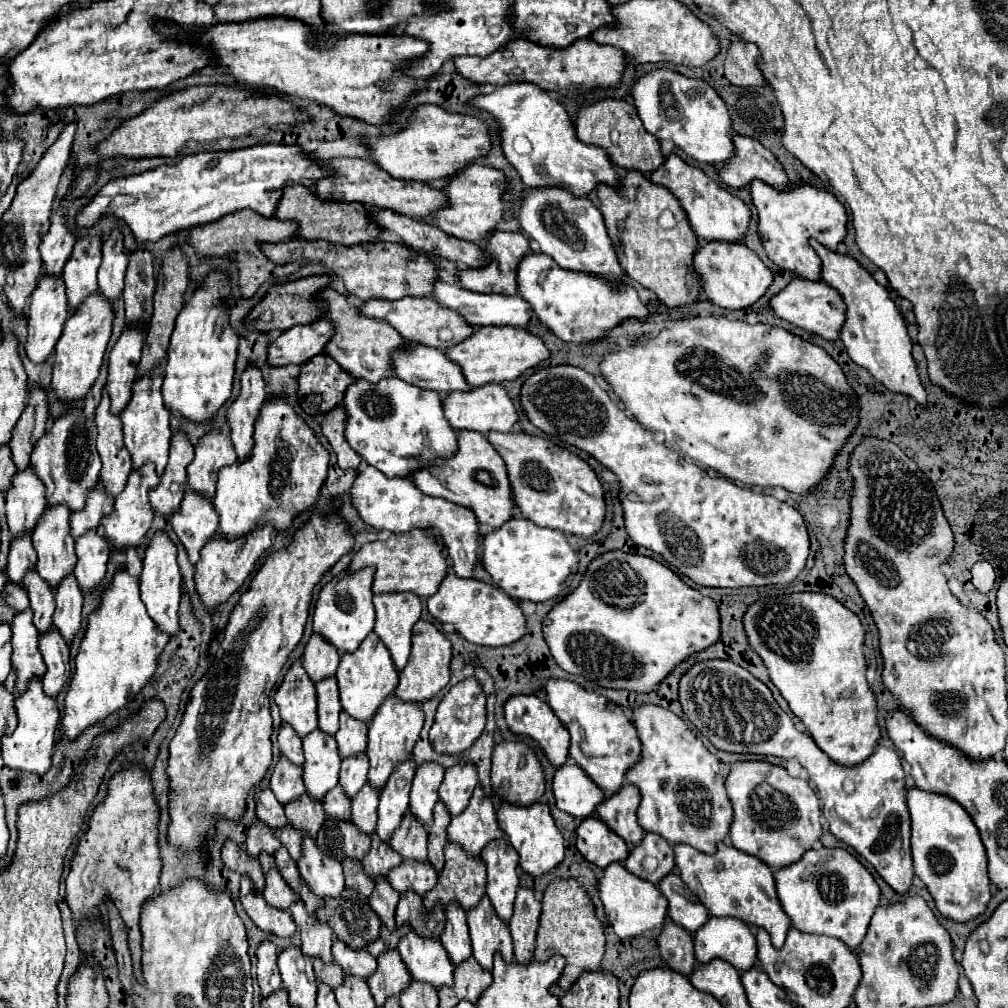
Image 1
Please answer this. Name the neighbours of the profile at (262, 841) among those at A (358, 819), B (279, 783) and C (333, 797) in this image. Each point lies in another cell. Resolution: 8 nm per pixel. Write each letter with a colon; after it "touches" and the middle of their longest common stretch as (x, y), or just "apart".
A: apart
B: apart
C: apart

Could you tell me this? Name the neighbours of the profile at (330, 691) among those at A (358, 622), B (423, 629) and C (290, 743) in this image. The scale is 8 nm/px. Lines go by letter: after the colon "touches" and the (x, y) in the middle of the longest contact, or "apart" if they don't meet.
A: apart
B: apart
C: apart

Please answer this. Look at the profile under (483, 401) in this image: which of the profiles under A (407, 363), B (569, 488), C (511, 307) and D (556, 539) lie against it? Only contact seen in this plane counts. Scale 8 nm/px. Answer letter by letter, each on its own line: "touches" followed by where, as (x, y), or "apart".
A: touches (456, 390)
B: touches (500, 431)
C: apart
D: apart

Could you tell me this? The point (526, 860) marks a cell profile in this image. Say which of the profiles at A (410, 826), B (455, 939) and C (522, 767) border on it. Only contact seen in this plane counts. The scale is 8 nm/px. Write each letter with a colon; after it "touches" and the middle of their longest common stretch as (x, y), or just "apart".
A: apart
B: apart
C: touches (520, 805)

